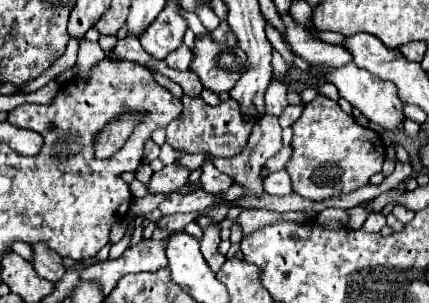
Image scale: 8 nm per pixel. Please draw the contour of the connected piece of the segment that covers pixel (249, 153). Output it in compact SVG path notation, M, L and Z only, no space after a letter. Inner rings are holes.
M262 115L246 143L246 151L242 155L230 157L230 159L212 159L216 169L230 175L234 183L240 183L246 187L248 195L260 195L264 191L260 169L262 165L278 153L282 147L282 129L278 125L278 117L274 115Z

